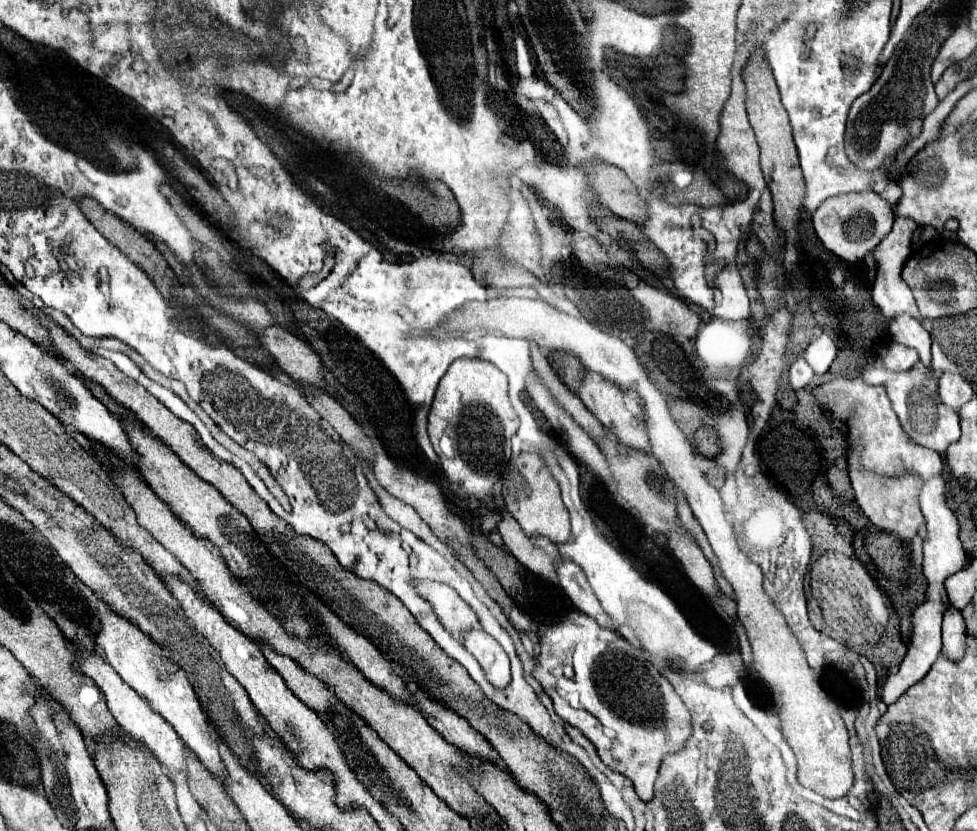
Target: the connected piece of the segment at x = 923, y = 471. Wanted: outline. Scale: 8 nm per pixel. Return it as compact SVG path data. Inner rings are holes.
M836 377L818 387L816 399L824 415L828 417L830 425L834 425L840 433L856 441L856 445L860 445L862 469L868 469L870 473L884 477L898 477L900 473L916 473L922 477L922 481L928 481L928 477L942 475L944 471L942 457L908 439L908 435L900 425L900 419L890 407L890 399L882 385L868 385L862 377L854 377L854 379ZM824 395L836 395L836 397L820 399Z

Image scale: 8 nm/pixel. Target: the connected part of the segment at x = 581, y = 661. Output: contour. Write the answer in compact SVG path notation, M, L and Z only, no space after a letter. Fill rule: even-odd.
M570 609L566 617L558 623L550 623L540 633L540 655L532 671L534 679L540 681L544 691L554 701L556 713L570 725L578 727L598 749L600 759L614 771L632 779L634 789L642 801L654 797L654 781L658 775L660 761L678 749L692 733L690 713L684 709L682 699L676 695L668 679L646 659L642 649L632 647L624 637L612 629L600 627L592 617ZM570 697L578 699L578 705L572 705Z

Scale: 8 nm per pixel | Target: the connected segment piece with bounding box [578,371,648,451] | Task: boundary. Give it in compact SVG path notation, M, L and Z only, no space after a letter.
M586 371L584 379L582 379L582 385L578 387L578 393L580 393L580 397L584 399L586 407L598 417L598 421L600 421L608 431L612 431L612 433L618 437L620 443L624 443L624 445L628 445L628 447L634 447L634 449L640 449L640 451L646 451L646 447L648 447L648 433L646 433L644 419L632 415L632 413L626 409L622 391L620 391L620 387L616 387L616 383L604 379L604 377L598 375L598 373Z

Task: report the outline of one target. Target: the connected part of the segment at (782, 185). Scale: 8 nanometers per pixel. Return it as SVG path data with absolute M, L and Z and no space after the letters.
M754 51L748 63L744 65L744 83L748 93L748 101L746 101L748 119L760 145L760 165L774 199L774 221L776 221L776 227L782 227L788 231L798 223L798 213L804 201L806 185L802 179L796 145L792 141L792 127L788 121L788 113L780 101L780 93L776 89L770 65L760 51Z

